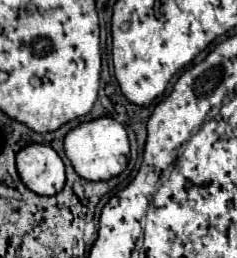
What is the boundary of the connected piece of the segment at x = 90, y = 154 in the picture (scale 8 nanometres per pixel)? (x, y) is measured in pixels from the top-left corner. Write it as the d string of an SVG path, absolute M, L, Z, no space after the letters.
M105 115L87 123L79 123L65 135L65 153L71 159L79 177L87 181L107 181L117 177L127 167L129 157L129 139L125 127L113 117Z

